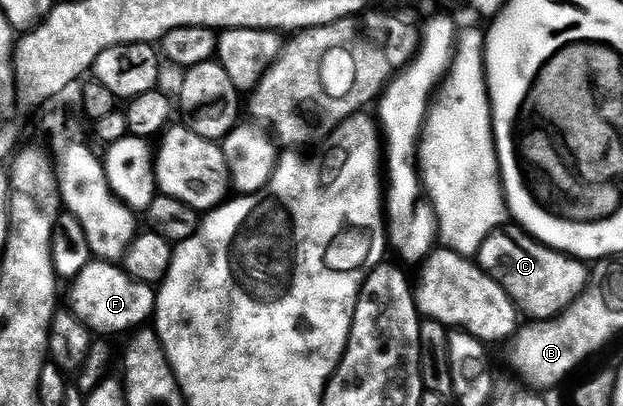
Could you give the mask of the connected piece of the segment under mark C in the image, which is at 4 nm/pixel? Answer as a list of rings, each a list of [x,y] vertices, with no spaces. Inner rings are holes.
[[[526,231],[515,234],[503,232],[496,232],[487,241],[477,256],[478,264],[506,286],[508,293],[518,299],[522,308],[526,312],[528,309],[535,319],[549,321],[566,313],[588,292],[588,266],[578,257],[568,257],[565,253],[542,245]]]

